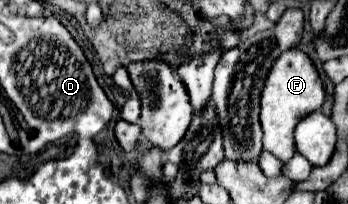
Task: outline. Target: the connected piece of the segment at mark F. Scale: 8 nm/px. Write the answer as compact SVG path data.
M291 48L289 52L283 52L269 70L269 76L265 80L265 88L261 92L261 128L263 128L263 148L277 156L279 160L289 160L295 154L295 142L293 142L293 130L297 122L311 114L313 110L319 110L325 98L325 90L321 86L321 78L317 70L313 68L307 54L301 50Z

